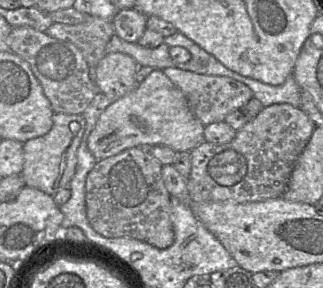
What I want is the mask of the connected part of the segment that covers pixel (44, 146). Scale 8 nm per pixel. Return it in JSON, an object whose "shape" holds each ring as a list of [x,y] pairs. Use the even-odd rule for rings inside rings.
{"shape":[[[54,113],[51,130],[40,137],[23,143],[23,169],[21,176],[26,186],[33,187],[54,196],[68,187],[77,166],[77,149],[85,131],[83,115]]]}

